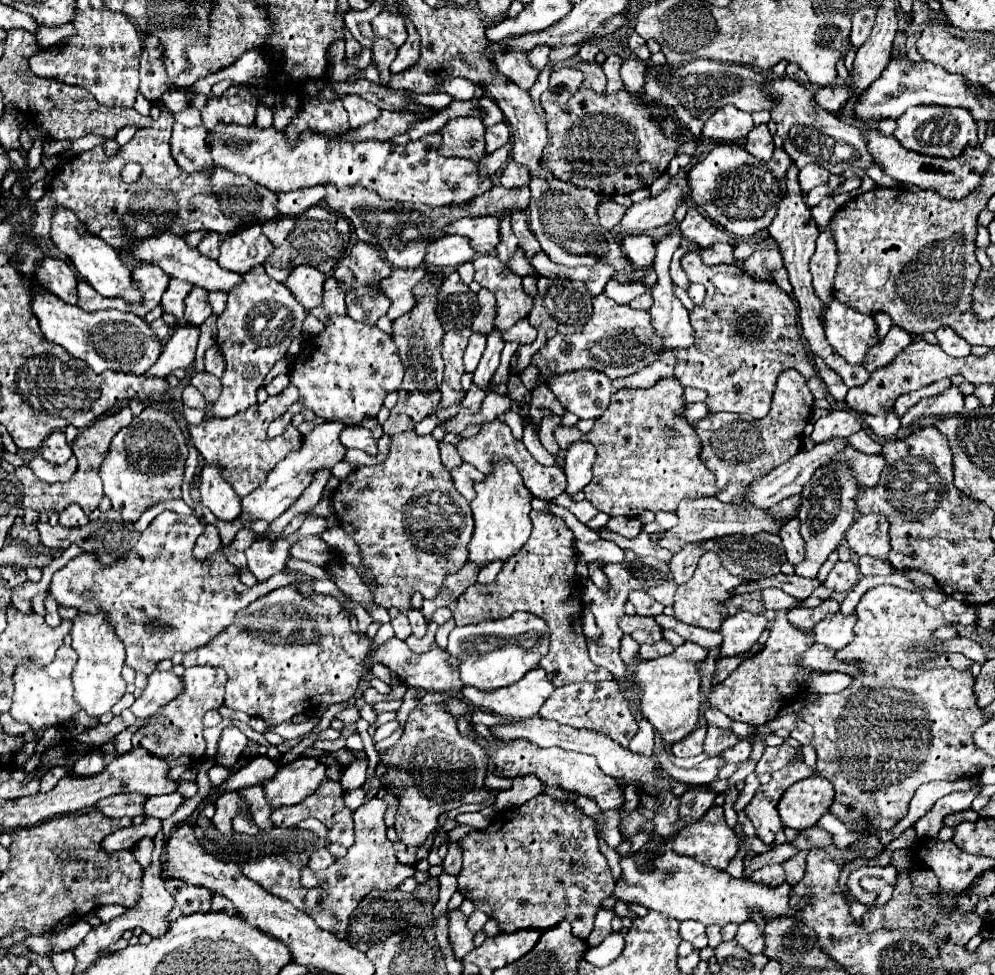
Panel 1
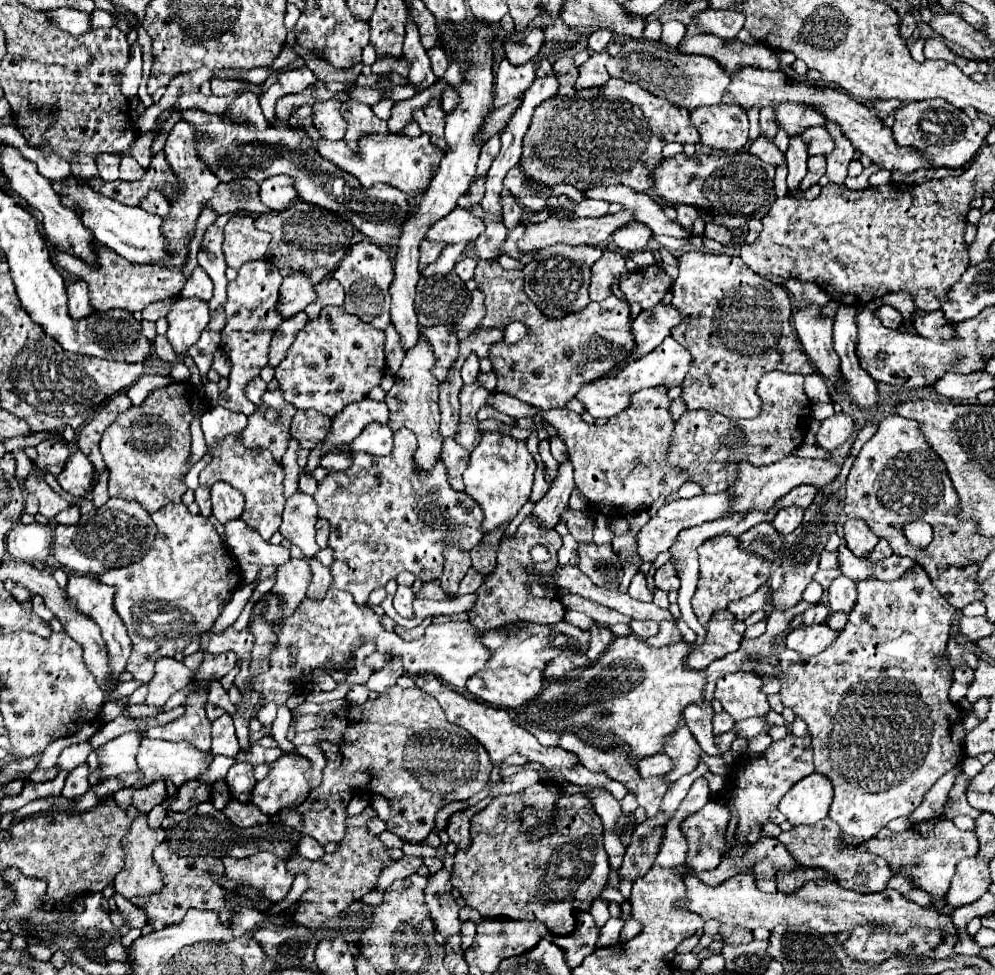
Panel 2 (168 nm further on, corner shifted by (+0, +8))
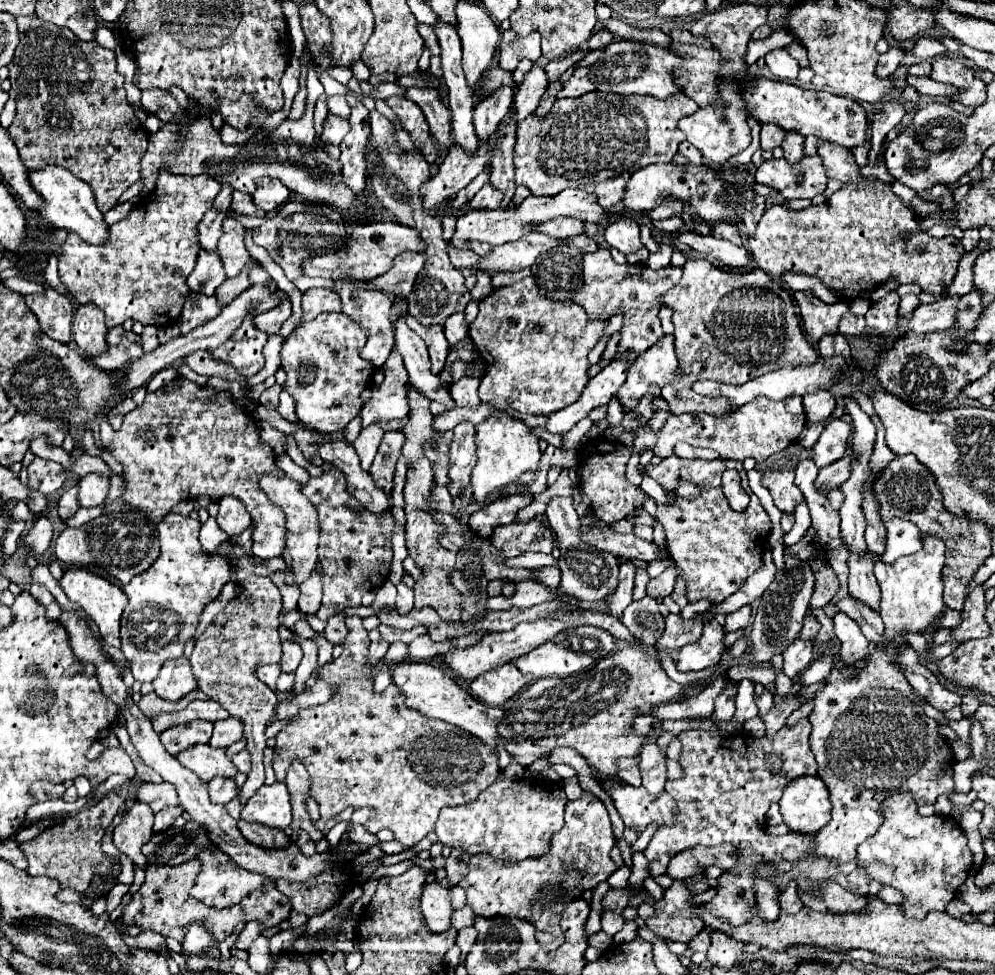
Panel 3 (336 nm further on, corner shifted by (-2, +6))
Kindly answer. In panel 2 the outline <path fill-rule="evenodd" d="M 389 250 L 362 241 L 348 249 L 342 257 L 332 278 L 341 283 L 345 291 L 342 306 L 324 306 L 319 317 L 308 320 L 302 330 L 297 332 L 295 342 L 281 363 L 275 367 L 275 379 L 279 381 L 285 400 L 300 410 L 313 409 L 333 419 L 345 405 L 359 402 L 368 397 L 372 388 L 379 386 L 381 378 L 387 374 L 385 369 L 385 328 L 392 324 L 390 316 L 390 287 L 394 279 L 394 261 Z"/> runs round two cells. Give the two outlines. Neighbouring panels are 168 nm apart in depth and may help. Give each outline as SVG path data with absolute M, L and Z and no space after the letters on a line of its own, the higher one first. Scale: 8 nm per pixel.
M362 241L348 249L342 257L337 269L334 269L332 278L341 283L345 291L343 309L380 330L385 330L391 322L390 316L390 287L394 279L394 261L389 250Z
M324 306L319 317L308 320L297 332L295 342L281 363L275 367L275 379L279 381L285 400L300 410L313 409L333 419L345 405L359 402L368 397L372 388L379 386L385 369L385 332L364 322L361 318L348 314L342 306Z

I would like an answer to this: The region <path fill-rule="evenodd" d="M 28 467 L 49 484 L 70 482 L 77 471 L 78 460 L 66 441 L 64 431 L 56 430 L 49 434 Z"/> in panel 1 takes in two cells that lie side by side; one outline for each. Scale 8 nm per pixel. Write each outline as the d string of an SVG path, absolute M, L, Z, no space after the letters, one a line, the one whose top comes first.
M56 430L41 444L38 454L53 465L62 465L73 456L64 431Z
M35 453L32 460L30 460L28 467L44 482L49 484L67 483L72 480L75 471L77 471L78 460L73 455L65 464L53 465L50 462L47 462L43 456Z

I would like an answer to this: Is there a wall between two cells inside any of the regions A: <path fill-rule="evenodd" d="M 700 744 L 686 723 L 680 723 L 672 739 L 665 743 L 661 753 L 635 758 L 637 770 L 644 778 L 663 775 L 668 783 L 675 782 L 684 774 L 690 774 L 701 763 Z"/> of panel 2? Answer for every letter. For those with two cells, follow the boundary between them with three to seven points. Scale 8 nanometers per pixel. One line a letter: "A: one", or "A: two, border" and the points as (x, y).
A: two, border (662, 750), (675, 765), (664, 776)

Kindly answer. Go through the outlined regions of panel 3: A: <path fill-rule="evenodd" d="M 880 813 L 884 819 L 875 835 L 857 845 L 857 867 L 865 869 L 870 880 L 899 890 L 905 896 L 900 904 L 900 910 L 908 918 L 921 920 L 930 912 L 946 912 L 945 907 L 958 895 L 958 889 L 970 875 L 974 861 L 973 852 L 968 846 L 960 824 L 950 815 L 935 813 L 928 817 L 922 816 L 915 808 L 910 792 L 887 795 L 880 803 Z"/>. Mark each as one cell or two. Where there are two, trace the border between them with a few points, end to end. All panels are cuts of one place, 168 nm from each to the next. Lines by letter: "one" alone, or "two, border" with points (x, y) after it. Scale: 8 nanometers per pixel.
A: one

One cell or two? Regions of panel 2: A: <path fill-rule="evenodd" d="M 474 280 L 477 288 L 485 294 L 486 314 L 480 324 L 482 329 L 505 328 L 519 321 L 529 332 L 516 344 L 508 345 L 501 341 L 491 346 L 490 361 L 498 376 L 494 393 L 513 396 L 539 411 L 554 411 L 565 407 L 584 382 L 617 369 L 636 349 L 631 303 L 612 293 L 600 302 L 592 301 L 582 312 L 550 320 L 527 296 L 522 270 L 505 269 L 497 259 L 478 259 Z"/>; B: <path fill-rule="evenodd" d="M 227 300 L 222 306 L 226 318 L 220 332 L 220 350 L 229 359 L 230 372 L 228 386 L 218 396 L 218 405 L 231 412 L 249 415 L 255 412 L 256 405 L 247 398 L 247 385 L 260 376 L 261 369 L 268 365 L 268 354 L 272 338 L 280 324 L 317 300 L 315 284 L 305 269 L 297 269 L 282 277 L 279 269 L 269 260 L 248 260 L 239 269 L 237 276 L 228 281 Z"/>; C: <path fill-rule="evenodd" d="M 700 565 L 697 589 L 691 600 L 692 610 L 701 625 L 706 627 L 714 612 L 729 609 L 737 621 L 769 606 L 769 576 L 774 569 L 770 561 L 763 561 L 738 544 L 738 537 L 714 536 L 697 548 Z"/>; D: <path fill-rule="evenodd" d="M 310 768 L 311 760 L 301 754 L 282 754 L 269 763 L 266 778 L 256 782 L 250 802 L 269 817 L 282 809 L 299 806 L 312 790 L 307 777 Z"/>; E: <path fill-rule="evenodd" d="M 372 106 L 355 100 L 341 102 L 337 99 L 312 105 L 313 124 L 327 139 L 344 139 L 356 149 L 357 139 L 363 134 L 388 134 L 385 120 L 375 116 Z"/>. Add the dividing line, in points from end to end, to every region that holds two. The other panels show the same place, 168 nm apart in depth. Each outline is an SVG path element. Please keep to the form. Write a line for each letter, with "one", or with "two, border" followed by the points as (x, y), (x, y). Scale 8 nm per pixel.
A: one
B: two, border (283, 277), (279, 289), (279, 302), (276, 308), (285, 319)
C: two, border (767, 585), (764, 584), (748, 595), (732, 600), (727, 605), (728, 608)
D: one
E: two, border (342, 103), (339, 106), (339, 111), (345, 120), (344, 138)

